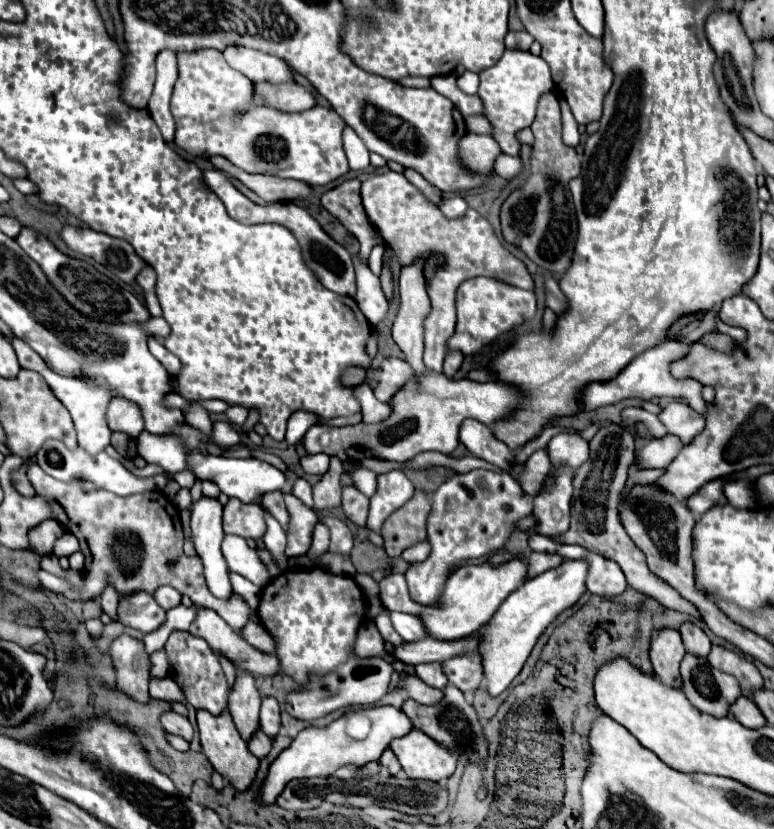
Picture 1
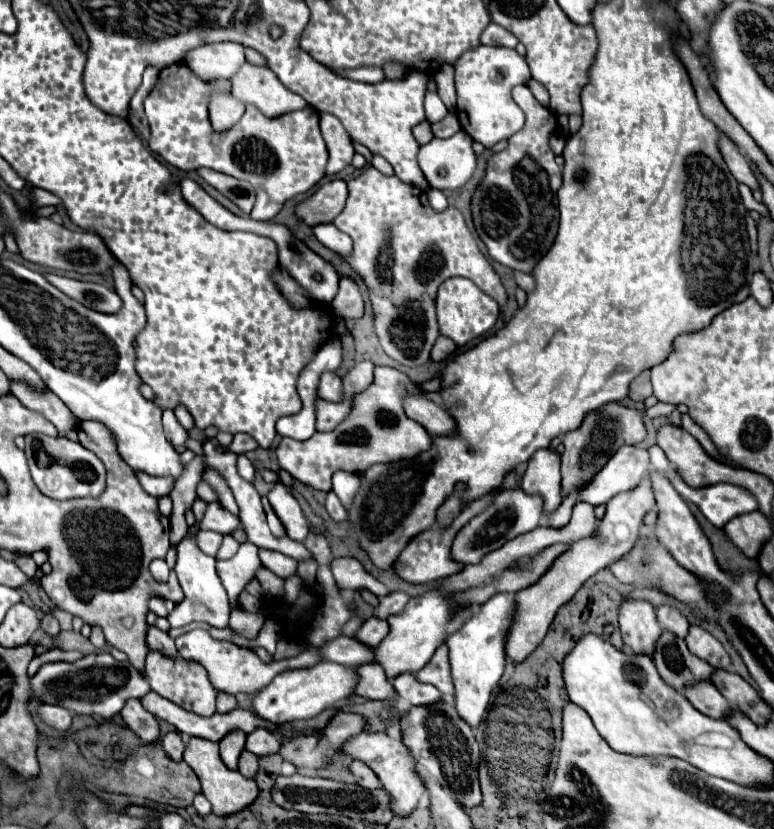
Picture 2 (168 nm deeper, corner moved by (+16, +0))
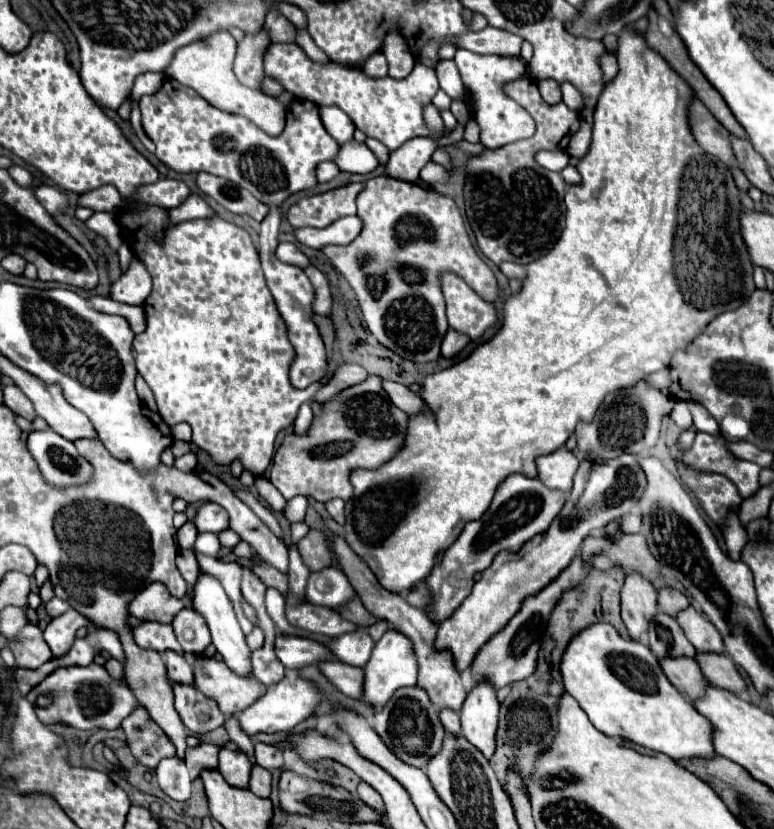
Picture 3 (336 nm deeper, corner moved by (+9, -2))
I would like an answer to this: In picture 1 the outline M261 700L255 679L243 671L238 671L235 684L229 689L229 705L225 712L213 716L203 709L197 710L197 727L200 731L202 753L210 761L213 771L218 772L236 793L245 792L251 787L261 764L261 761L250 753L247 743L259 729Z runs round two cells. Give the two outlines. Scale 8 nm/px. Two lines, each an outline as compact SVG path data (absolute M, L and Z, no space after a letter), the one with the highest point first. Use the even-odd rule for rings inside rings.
M238 671L234 686L229 689L228 709L240 737L249 742L259 729L261 700L255 679L243 671Z
M203 709L197 710L197 721L202 753L210 761L213 771L218 772L224 778L225 783L232 786L236 793L248 790L257 778L261 761L258 761L256 756L253 756L248 750L248 743L240 737L229 709L218 716L213 716Z

